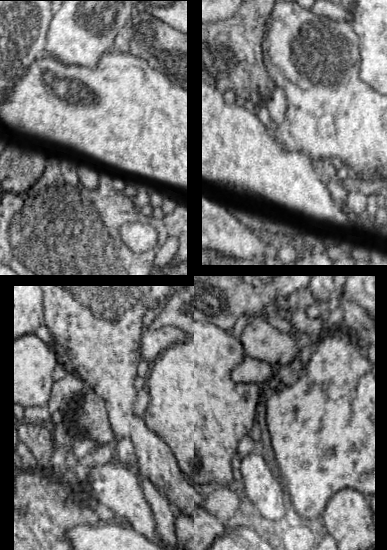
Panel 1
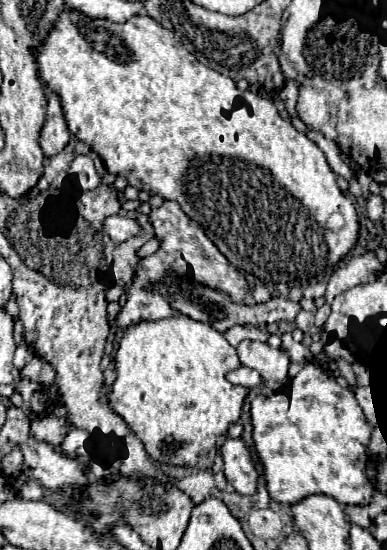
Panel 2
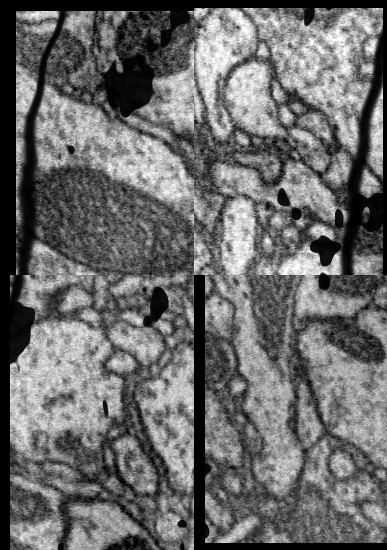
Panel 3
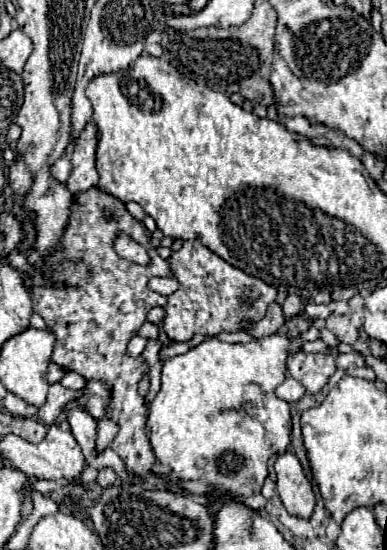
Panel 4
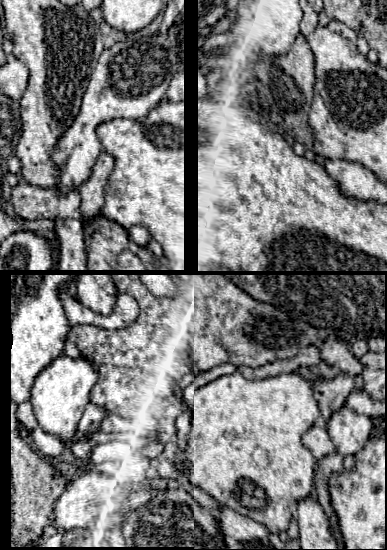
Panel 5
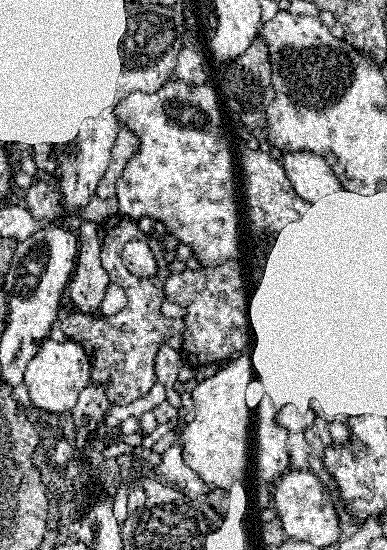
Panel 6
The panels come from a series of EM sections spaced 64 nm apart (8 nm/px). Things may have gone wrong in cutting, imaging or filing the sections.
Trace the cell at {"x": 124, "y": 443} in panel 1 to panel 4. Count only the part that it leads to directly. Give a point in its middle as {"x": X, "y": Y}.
{"x": 106, "y": 478}

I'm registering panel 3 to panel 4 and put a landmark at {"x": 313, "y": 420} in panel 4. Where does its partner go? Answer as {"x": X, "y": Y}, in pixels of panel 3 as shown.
{"x": 154, "y": 393}

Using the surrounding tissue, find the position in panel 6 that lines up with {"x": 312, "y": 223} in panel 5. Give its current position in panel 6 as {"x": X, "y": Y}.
{"x": 267, "y": 217}

